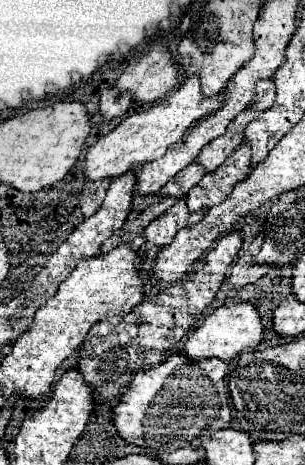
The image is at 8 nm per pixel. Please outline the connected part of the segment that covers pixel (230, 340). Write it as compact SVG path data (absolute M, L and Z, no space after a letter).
M235 302L217 308L213 314L209 314L199 328L193 330L193 334L187 338L185 354L193 360L205 360L205 358L219 358L219 360L233 360L239 354L243 354L247 348L257 346L263 340L263 324L259 318L257 306L251 302Z

